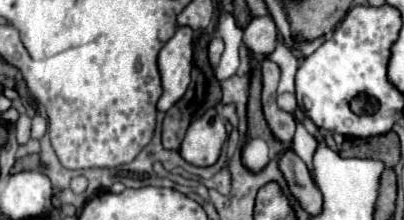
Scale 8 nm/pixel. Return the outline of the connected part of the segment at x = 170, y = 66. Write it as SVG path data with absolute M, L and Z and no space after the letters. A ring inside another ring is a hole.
M179 27L177 33L159 51L159 71L163 79L163 95L157 103L159 111L169 111L187 91L193 69L193 29Z

